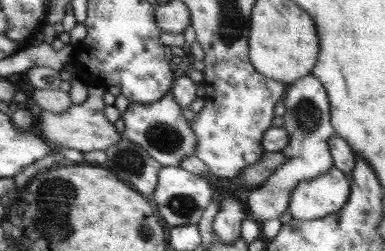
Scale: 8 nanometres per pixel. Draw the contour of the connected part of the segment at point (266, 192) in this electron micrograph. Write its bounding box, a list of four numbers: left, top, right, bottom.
[244,73,335,222]

